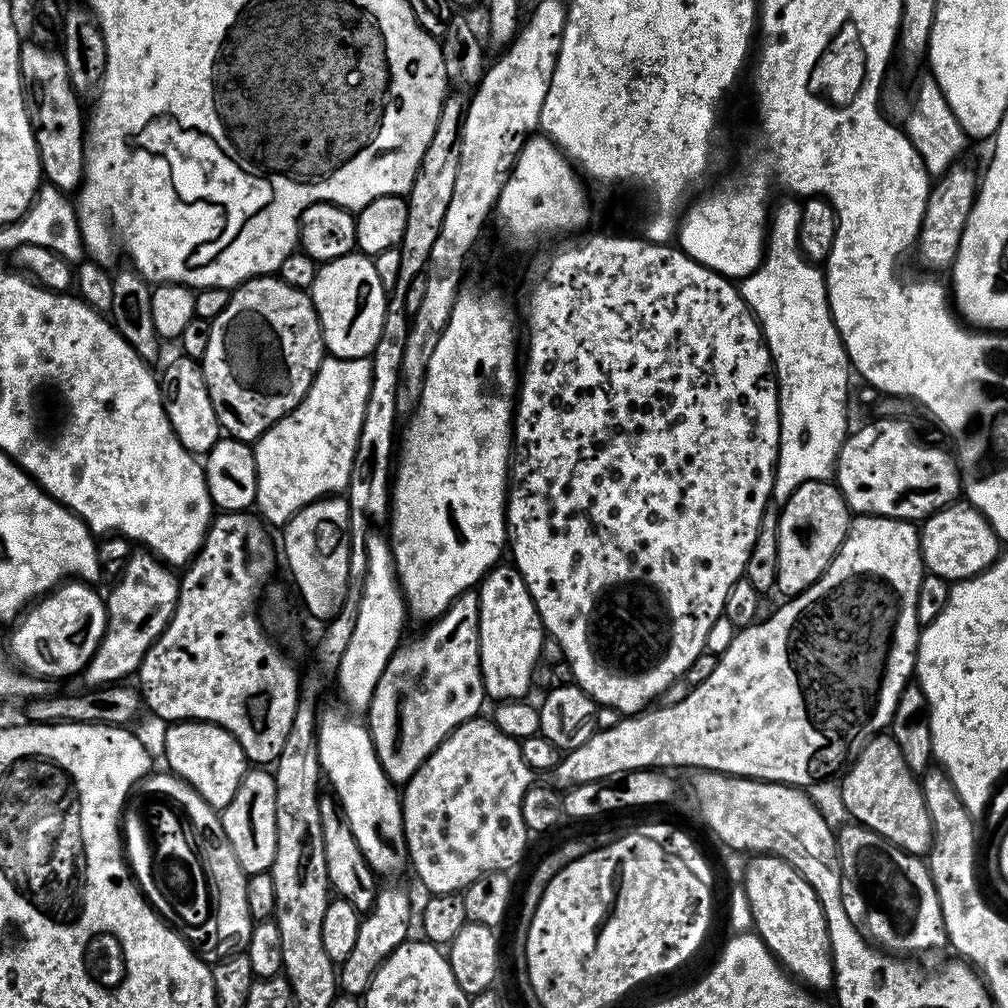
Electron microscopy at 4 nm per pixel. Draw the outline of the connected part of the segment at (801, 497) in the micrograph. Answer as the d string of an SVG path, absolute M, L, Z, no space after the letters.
M811 480L788 500L783 501L779 509L780 521L776 527L778 534L778 578L776 588L794 597L807 590L830 566L836 551L844 545L844 537L850 527L850 509L844 503L844 497L835 483L823 480Z

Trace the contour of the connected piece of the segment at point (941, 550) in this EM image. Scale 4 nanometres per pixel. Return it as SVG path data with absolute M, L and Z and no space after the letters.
M949 506L932 513L922 524L922 563L933 576L949 582L968 580L992 567L1001 555L1002 541L979 508Z

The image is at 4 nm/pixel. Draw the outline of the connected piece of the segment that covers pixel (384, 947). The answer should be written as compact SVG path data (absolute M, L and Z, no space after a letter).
M382 888L377 891L371 910L361 919L354 948L341 963L338 972L339 985L347 995L363 995L381 961L397 946L405 943L409 935L410 900L407 894L398 888Z

